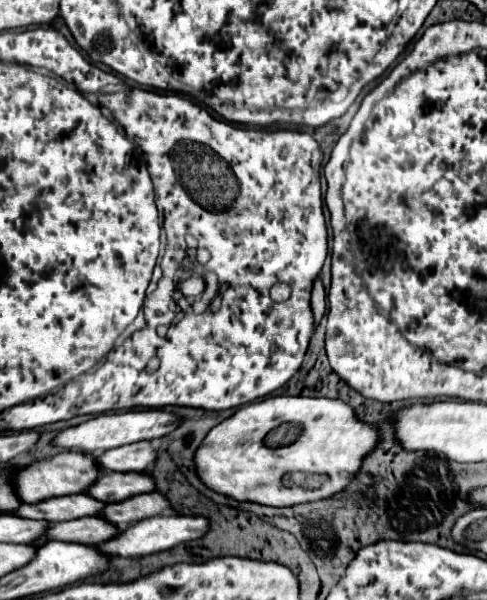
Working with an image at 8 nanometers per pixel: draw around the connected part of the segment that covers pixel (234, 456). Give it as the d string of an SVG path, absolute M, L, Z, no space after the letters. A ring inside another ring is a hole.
M272 396L242 406L236 414L214 426L194 452L194 466L202 484L218 494L274 508L294 506L330 498L344 490L376 442L378 430L360 422L342 400ZM284 420L296 420L302 434L288 446L268 448L264 436L284 424Z

